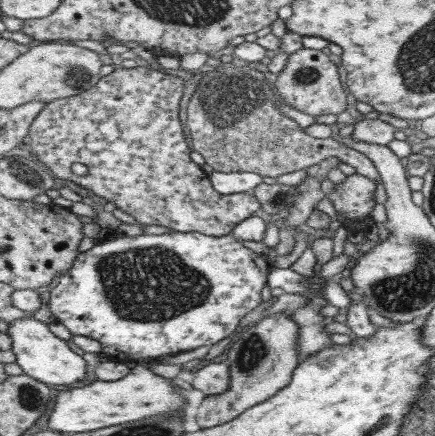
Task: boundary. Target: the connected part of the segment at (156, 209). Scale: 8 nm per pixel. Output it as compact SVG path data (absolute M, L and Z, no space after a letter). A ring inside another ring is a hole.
M140 62L135 68L117 68L114 67L113 72L107 76L102 76L95 86L88 88L86 91L80 92L75 96L65 97L51 101L49 104L43 107L43 110L33 120L33 124L27 130L27 136L23 140L23 145L27 148L28 153L33 154L39 159L50 172L61 180L71 180L87 190L91 190L105 198L105 200L112 201L116 208L131 214L139 224L147 226L167 226L171 228L170 232L200 232L207 236L225 236L246 218L253 216L257 210L261 208L261 203L257 200L257 197L253 192L235 193L232 195L224 195L217 192L212 185L212 182L208 179L208 173L205 172L201 166L197 165L189 157L190 150L187 147L187 142L183 136L183 130L181 122L179 120L179 102L181 102L181 96L183 96L183 79L171 74L162 73L157 69L150 68L147 64ZM75 162L80 162L87 166L88 171L84 176L75 175L71 171L71 165Z

